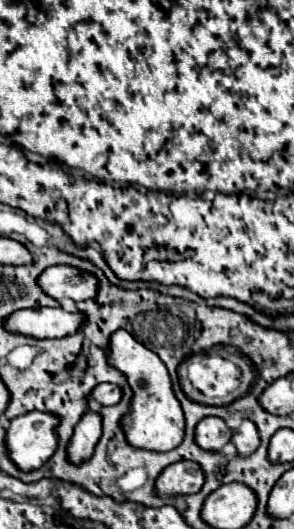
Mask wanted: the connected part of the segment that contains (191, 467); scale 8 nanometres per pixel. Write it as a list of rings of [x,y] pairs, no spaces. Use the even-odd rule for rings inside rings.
[[[178,461],[178,463],[168,465],[154,483],[156,493],[160,497],[198,493],[202,485],[204,485],[204,473],[200,465],[192,461]]]

